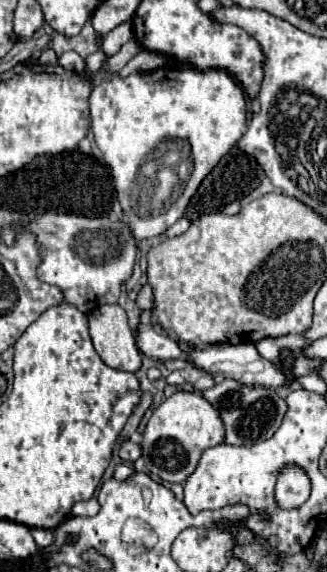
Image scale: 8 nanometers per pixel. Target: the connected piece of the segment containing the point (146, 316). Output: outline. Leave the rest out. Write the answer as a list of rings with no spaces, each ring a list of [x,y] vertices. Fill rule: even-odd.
[[[141,312],[141,324],[139,324],[139,332],[137,332],[137,346],[145,356],[155,358],[159,362],[177,360],[183,354],[183,350],[179,348],[179,344],[175,340],[151,330],[151,312]]]

